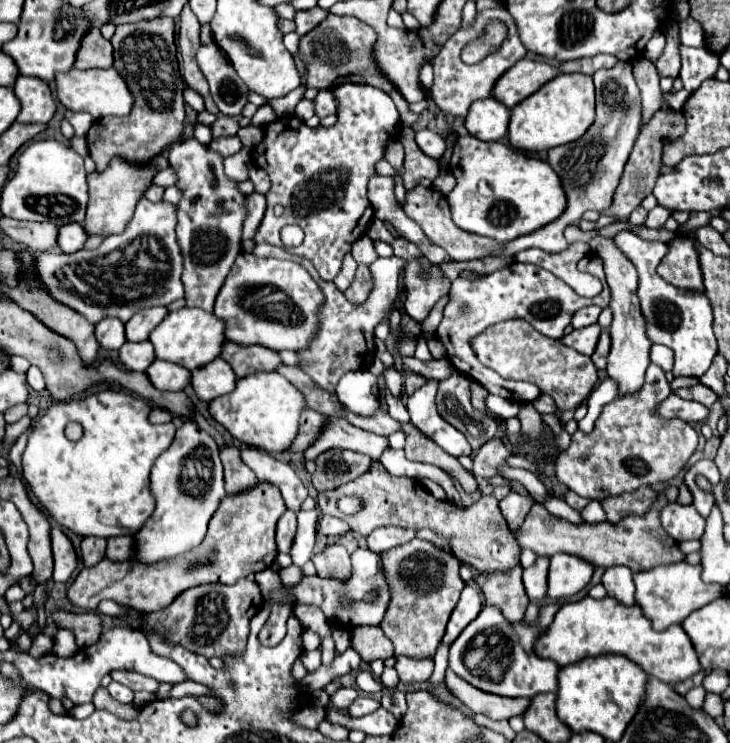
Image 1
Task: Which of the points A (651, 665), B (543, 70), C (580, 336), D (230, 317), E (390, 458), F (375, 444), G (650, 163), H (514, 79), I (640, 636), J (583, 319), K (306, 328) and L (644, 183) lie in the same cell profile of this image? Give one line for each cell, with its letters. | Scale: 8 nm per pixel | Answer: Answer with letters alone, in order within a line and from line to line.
A I
B H
C
D K
E
F
G L
J

